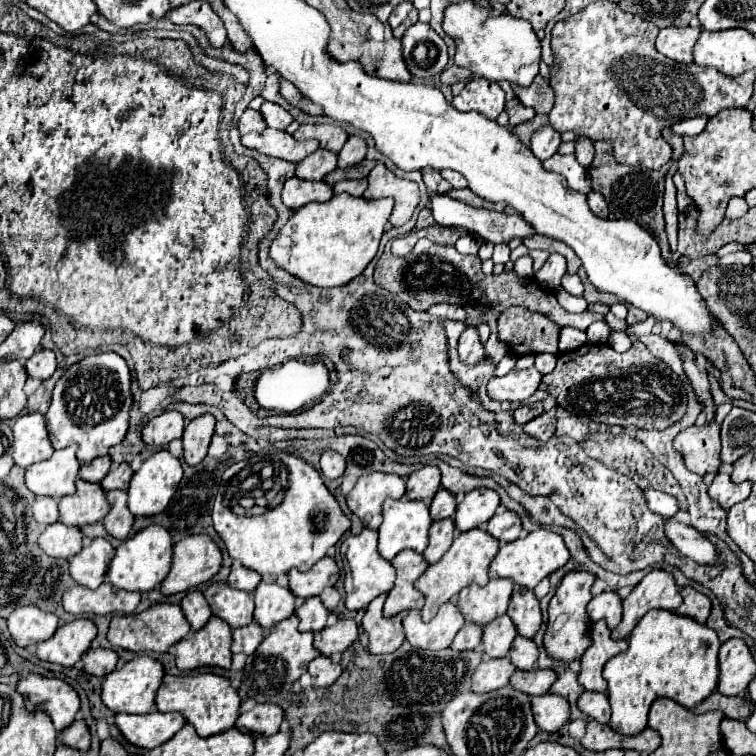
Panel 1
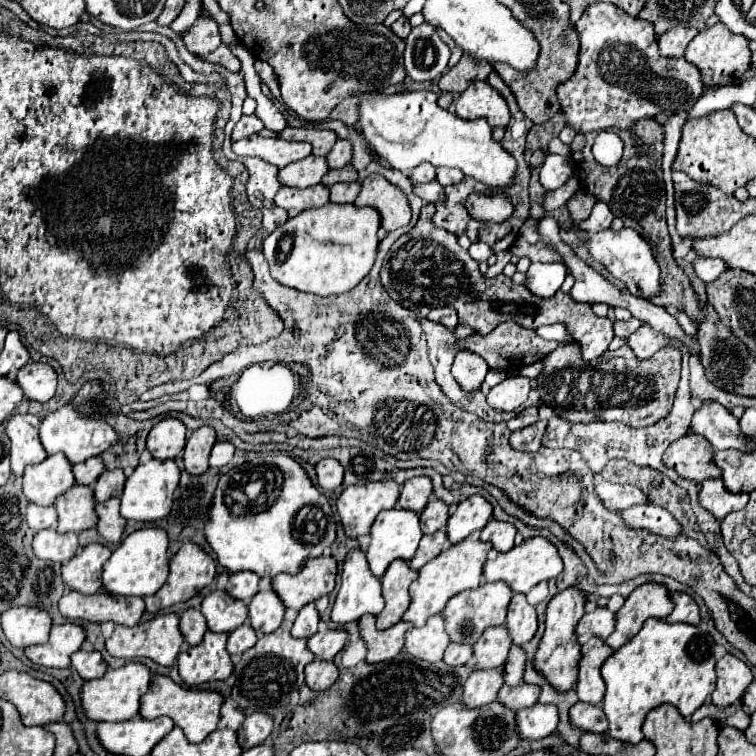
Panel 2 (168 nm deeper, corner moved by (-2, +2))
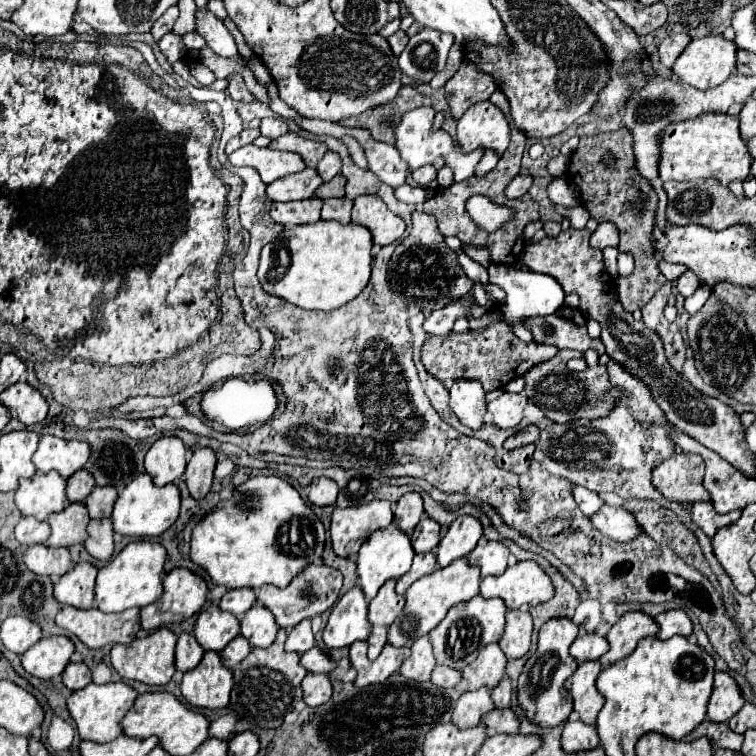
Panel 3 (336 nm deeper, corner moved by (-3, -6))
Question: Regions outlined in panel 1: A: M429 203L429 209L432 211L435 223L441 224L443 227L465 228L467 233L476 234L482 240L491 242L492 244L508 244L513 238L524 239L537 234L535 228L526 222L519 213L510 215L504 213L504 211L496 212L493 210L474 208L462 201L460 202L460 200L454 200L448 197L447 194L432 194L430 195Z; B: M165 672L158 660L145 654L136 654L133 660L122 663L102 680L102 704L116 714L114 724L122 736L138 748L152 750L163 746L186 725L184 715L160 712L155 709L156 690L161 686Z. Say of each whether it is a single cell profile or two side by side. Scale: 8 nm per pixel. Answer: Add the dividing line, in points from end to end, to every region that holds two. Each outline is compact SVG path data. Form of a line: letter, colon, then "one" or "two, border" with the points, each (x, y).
A: one
B: two, border (154, 708), (146, 713), (120, 712), (116, 714)

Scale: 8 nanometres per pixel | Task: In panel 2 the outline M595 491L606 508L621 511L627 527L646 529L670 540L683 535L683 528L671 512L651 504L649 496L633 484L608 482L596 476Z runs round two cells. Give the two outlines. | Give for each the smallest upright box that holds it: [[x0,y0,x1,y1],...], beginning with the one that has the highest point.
[[595,476,650,510],[621,504,683,540]]

